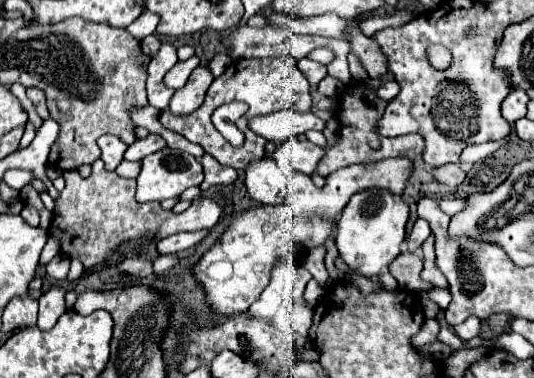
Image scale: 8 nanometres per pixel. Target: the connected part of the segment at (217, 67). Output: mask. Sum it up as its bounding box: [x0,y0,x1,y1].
[208,52,230,77]

